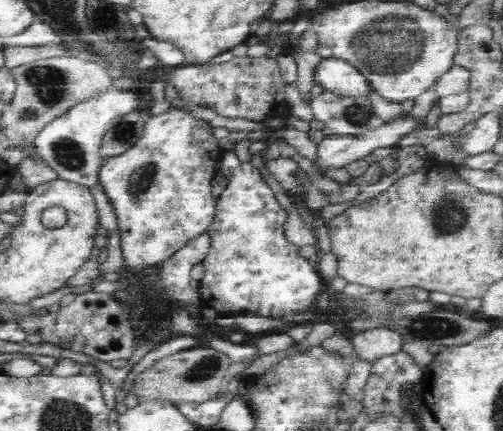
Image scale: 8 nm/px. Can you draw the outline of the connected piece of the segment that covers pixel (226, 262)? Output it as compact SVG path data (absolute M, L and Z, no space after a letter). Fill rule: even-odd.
M234 150L224 151L216 170L227 178L227 188L217 198L214 222L205 232L211 238L211 247L201 262L204 275L200 280L198 293L202 306L214 308L223 316L275 319L311 309L321 292L321 275L318 268L299 255L300 248L287 241L284 234L287 212L277 202L261 172L249 162L241 163Z

